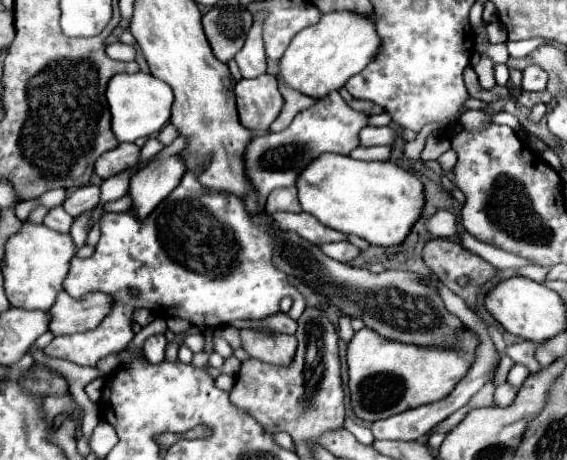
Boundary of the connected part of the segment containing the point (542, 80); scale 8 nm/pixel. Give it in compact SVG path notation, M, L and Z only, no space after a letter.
M529 65L523 69L523 81L521 89L523 91L541 91L547 85L547 73L539 65Z

